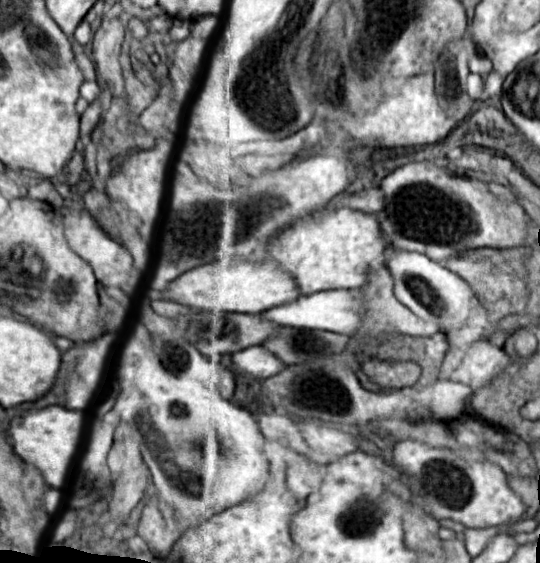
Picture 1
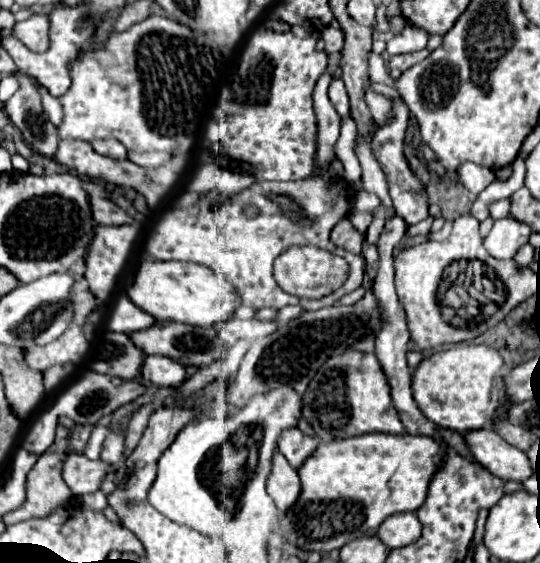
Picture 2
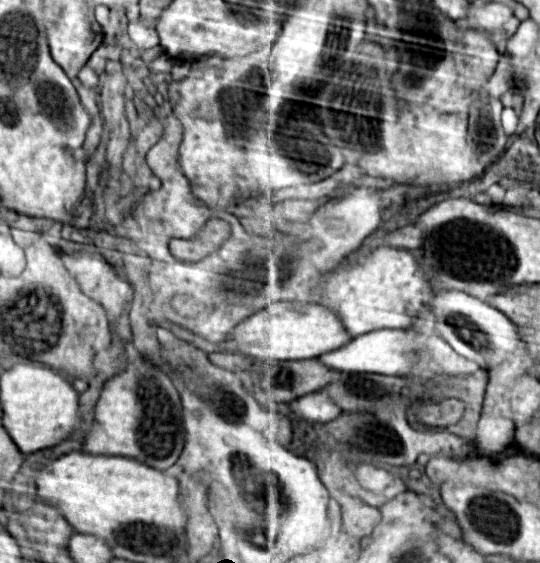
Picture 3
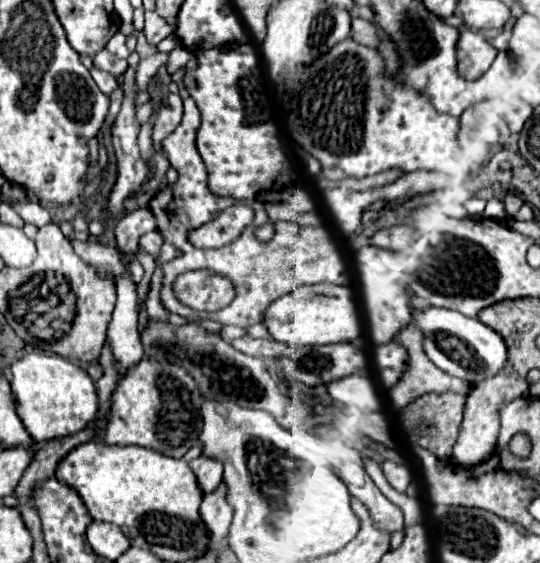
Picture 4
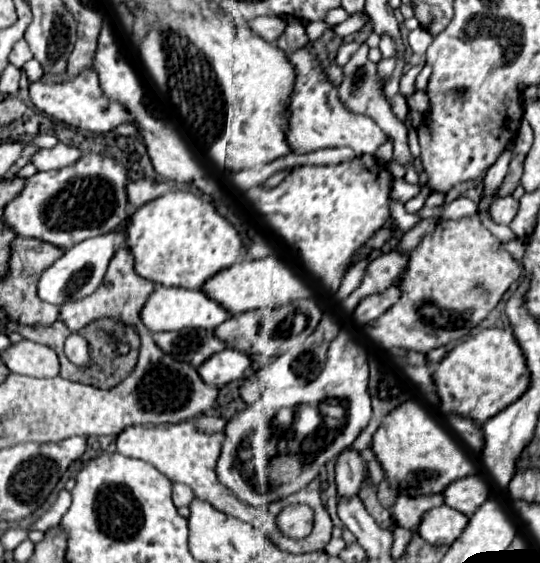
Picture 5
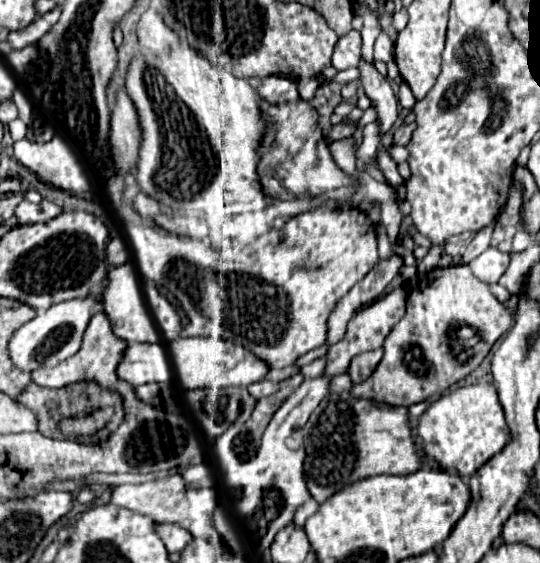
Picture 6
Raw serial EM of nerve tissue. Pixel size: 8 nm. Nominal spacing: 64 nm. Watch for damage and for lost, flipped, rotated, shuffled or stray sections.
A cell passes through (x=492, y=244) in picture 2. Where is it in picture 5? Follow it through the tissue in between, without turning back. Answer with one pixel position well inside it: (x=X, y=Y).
(x=504, y=210)

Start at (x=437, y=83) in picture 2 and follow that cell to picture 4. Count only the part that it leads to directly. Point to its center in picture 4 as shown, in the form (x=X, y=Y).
(x=36, y=104)

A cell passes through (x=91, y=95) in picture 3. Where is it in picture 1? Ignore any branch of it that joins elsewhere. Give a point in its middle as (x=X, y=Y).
(x=84, y=64)

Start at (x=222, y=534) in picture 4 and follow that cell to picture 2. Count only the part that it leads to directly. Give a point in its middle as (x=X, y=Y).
(x=283, y=484)

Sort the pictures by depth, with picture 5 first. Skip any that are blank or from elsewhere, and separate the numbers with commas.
5, 6, 1, 3, 4, 2

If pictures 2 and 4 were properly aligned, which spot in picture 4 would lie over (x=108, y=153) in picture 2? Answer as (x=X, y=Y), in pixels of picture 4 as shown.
(x=397, y=176)

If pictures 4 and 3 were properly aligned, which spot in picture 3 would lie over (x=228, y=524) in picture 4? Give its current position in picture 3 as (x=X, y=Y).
(x=217, y=534)

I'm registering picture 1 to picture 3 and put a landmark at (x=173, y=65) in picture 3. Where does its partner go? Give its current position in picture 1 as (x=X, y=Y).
(x=171, y=26)

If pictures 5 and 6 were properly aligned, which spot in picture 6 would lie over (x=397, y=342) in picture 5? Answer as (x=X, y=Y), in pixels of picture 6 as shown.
(x=387, y=392)

